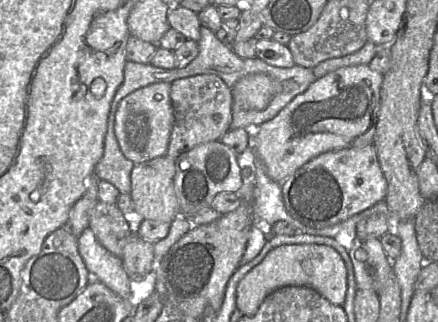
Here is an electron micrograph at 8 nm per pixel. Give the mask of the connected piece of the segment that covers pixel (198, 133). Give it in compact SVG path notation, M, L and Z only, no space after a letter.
M199 74L171 83L170 98L174 111L174 124L170 135L167 156L176 160L194 147L221 140L232 122L232 90L215 74Z

